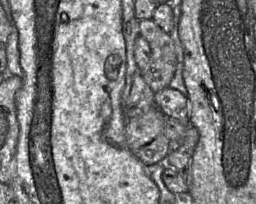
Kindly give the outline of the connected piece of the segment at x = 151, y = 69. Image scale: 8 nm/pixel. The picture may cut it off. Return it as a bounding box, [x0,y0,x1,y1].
[139,19,177,93]

